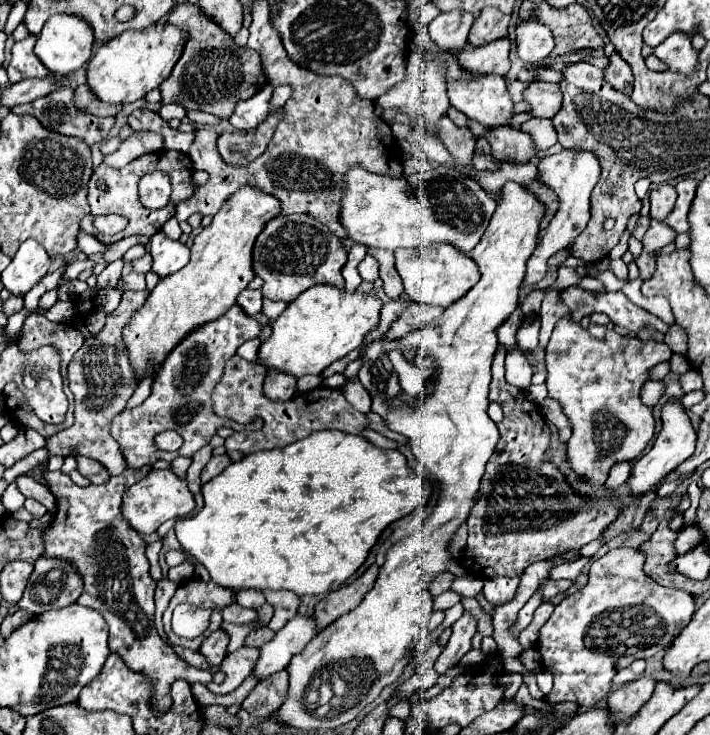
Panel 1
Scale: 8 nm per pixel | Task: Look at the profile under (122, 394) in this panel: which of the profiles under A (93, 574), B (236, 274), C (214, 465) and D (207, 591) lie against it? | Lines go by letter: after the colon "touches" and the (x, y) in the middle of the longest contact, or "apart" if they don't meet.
A: touches (118, 474)
B: touches (125, 346)
C: apart
D: apart

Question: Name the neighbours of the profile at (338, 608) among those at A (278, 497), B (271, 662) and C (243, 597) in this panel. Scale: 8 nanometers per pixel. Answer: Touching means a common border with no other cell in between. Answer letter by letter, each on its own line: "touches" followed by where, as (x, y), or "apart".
A: touches (335, 589)
B: touches (314, 621)
C: apart

